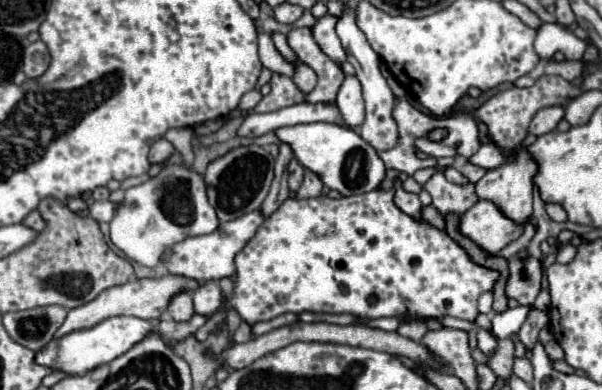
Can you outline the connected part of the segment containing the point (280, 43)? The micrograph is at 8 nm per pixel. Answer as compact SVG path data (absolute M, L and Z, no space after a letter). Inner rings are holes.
M272 33L272 39L274 39L276 49L278 49L288 61L292 61L292 59L294 59L294 51L288 47L288 43L286 43L286 35L284 35L284 33Z

